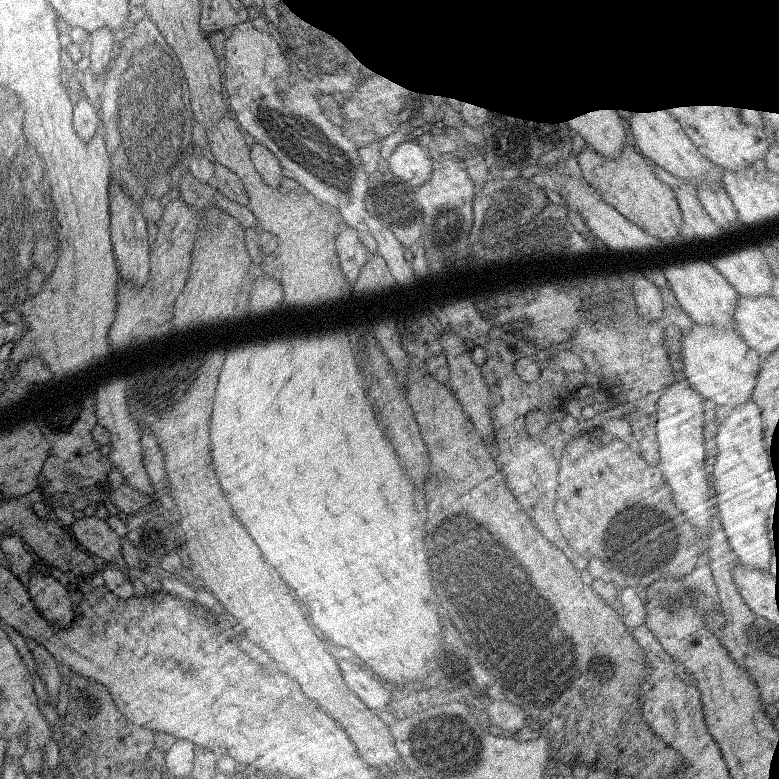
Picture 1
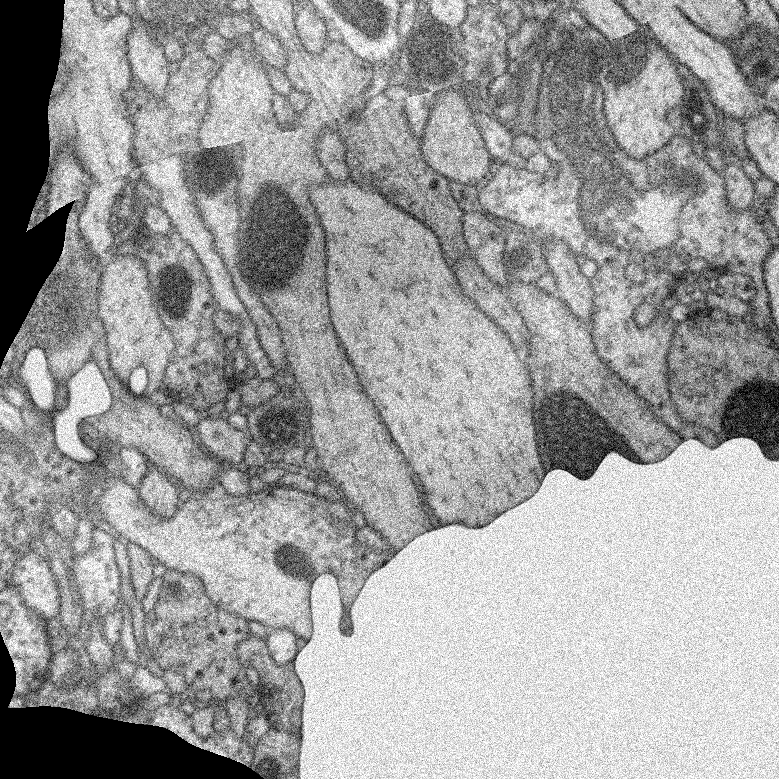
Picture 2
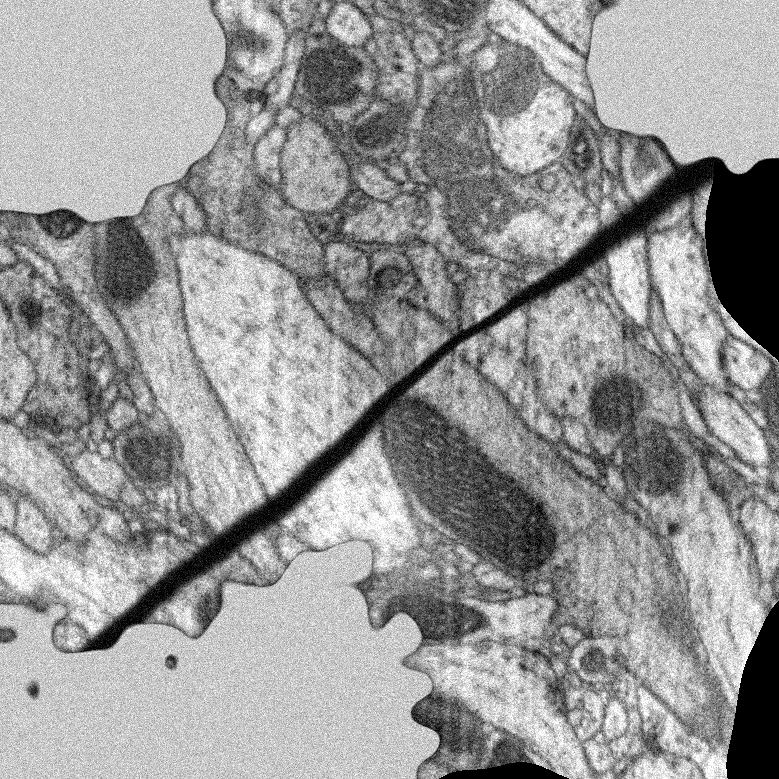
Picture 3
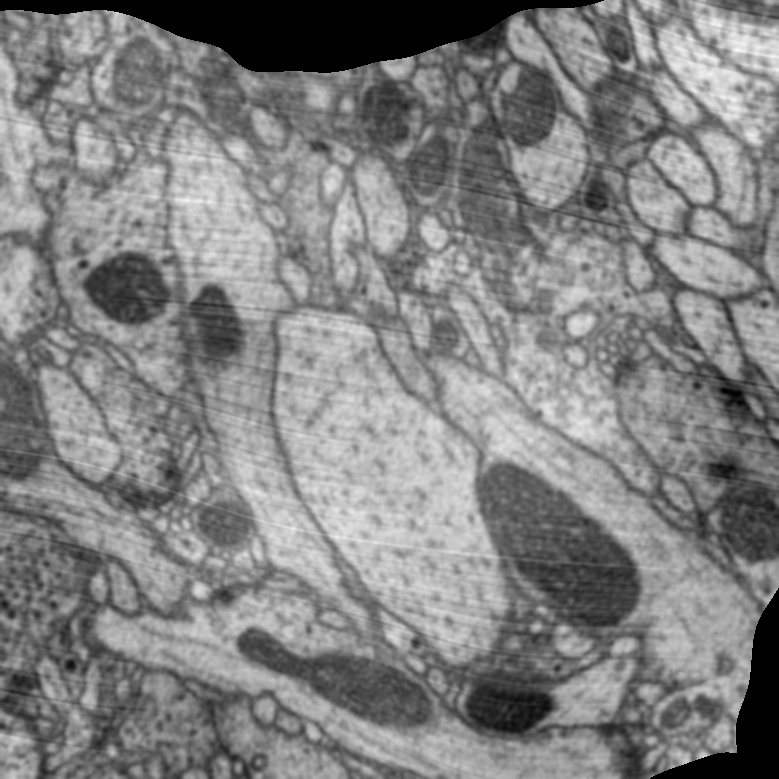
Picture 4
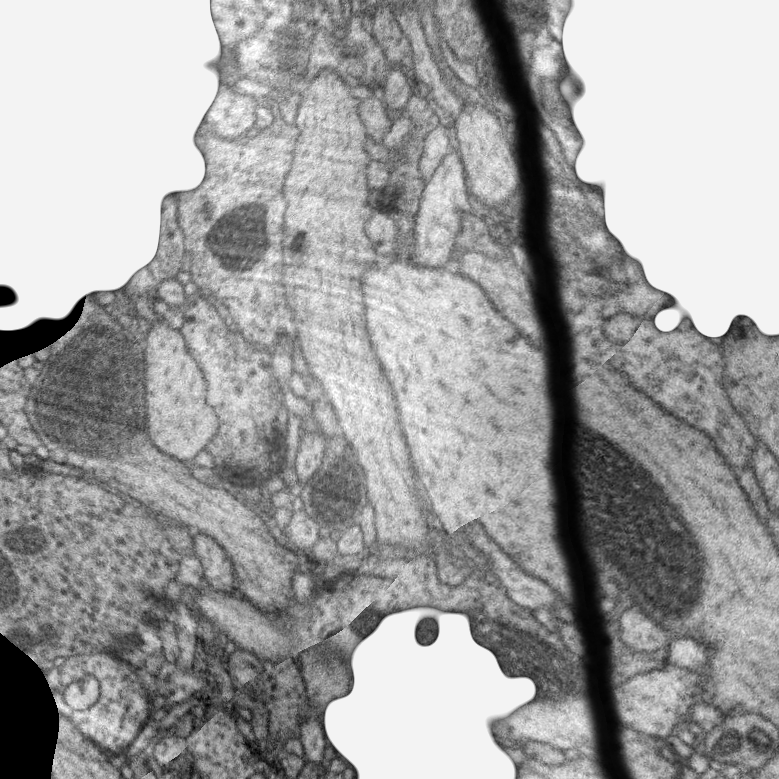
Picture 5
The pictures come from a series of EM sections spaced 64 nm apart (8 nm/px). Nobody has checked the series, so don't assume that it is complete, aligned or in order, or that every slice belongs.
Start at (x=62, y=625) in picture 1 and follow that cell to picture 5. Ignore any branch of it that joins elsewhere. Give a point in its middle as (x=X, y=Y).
(x=219, y=575)

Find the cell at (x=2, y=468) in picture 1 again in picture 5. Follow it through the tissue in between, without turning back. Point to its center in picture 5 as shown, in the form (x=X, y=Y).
(x=181, y=422)

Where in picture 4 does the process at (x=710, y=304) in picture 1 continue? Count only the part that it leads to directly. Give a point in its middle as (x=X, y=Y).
(x=658, y=204)

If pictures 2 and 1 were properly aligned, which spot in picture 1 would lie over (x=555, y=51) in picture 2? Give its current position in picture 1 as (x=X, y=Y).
(x=520, y=214)

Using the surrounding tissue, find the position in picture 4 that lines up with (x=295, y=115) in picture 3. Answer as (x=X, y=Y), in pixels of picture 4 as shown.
(x=361, y=161)

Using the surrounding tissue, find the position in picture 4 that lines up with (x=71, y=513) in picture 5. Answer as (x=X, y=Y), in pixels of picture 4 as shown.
(x=5, y=550)

